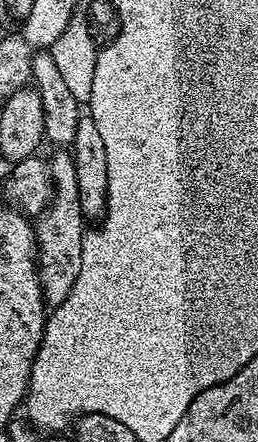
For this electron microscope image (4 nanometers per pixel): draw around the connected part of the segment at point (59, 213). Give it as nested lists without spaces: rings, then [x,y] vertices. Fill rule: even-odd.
[[[60,149],[56,153],[57,155],[47,164],[52,177],[51,203],[35,220],[40,288],[44,294],[45,304],[52,309],[62,305],[70,289],[74,289],[78,269],[82,267],[82,241],[86,230],[86,218],[79,205],[75,161],[67,150]]]

